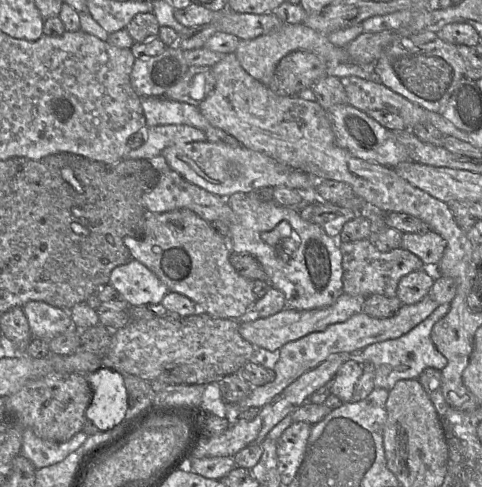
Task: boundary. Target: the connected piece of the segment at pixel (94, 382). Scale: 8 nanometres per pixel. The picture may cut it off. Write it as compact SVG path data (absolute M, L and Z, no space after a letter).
M101 367L85 374L92 398L86 410L86 419L100 430L109 430L120 424L128 409L128 394L124 374Z

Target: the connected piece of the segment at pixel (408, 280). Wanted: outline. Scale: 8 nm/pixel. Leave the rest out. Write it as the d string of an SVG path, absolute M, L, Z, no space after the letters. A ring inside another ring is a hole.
M424 266L403 276L397 285L397 297L402 304L411 305L418 303L430 292L435 279L431 268Z

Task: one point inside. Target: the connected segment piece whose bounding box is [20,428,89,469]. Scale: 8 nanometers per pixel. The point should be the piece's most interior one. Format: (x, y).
(42, 453)

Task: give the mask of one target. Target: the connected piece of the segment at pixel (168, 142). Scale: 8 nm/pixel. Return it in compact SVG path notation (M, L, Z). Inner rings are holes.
M169 124L147 127L145 143L127 153L124 159L159 160L164 149L172 145L203 141L207 141L205 133L190 125Z

